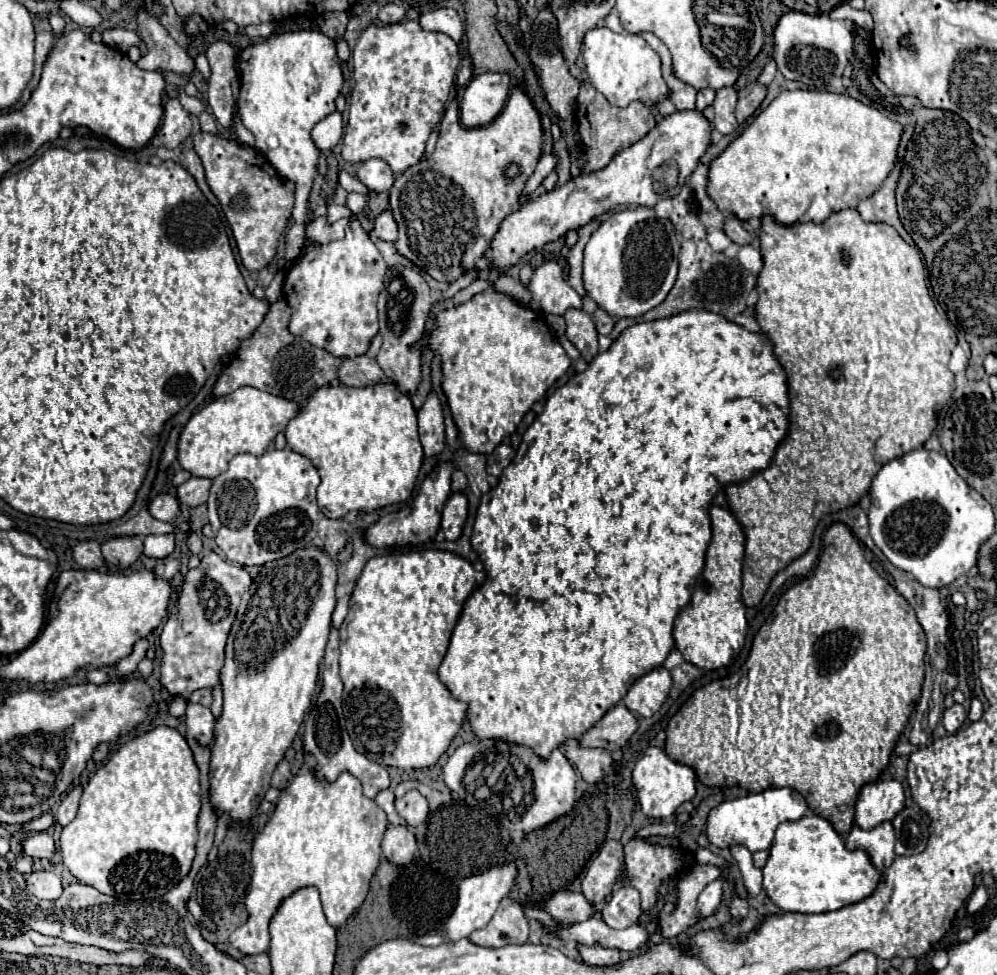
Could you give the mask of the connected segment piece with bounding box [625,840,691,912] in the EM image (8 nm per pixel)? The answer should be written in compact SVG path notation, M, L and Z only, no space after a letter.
M631 840L625 846L625 884L639 890L641 908L647 912L655 906L657 888L661 882L689 868L689 862L691 854L687 862L683 862L671 848L651 846L643 840Z

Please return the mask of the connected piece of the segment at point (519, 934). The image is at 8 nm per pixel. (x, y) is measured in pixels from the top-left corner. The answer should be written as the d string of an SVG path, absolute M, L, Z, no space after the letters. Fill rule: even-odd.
M503 898L491 922L473 932L469 940L483 948L503 948L509 944L525 944L529 938L529 922L519 902Z

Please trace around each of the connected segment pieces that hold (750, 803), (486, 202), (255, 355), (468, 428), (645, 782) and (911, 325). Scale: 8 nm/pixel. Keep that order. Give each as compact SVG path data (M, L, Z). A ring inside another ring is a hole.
M793 788L763 790L759 794L749 794L745 798L723 802L717 808L713 808L707 818L707 836L709 836L709 842L719 848L729 848L731 844L737 842L747 846L751 852L769 850L777 824L785 820L801 820L801 816L805 816L807 810L809 808L805 798Z
M521 88L511 90L503 112L489 126L483 128L465 128L459 120L459 102L457 98L453 98L441 120L435 152L423 162L423 166L419 162L417 166L411 166L401 176L397 176L393 190L389 194L389 204L399 224L397 250L435 280L453 282L459 276L463 276L483 256L491 236L499 228L499 222L519 208L519 196L523 192L523 186L541 158L541 144L543 144L541 116ZM509 164L519 164L521 174L517 180L503 178L503 170Z
M277 300L275 304L271 304L261 326L255 330L255 334L251 338L247 338L241 344L237 358L219 376L219 380L213 388L213 394L217 398L225 396L241 386L253 386L257 390L269 392L273 396L281 396L285 400L297 400L301 396L305 398L305 396L313 394L317 388L321 388L337 378L335 372L337 372L341 360L331 356L329 352L313 348L305 340L293 336L287 330L289 316L291 316L291 308L287 306L285 300Z
M493 290L477 294L457 308L439 312L433 332L427 334L419 344L423 348L429 346L437 354L441 354L443 390L453 412L453 420L459 428L461 444L469 452L479 454L491 454L503 438L511 436L521 424L523 416L531 410L531 406L545 396L545 386L553 386L571 366L569 356L551 334L541 314L517 304L511 296Z
M661 748L645 750L643 758L633 768L633 784L637 790L637 800L641 804L641 810L649 818L667 820L675 814L675 810L683 802L687 802L695 796L695 772L689 766L671 760Z
M897 162L885 184L871 196L877 222L885 224L865 222L857 210L841 210L821 224L799 222L785 226L777 224L771 216L761 218L763 270L757 278L759 300L755 304L755 320L771 340L773 354L787 374L791 414L789 432L769 468L741 484L727 486L729 508L747 536L741 590L747 606L757 606L773 576L807 552L813 530L823 514L857 504L869 492L873 476L885 462L929 440L937 426L935 408L943 406L955 388L951 371L955 376L966 372L969 361L966 352L956 345L951 356L957 344L955 328L947 318L939 316L946 312L937 302L929 281L925 282L924 257L899 220L895 200L899 176L901 162Z

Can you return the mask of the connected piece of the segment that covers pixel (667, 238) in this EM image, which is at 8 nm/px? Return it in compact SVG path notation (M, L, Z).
M625 208L607 214L599 228L593 232L585 246L585 260L583 260L583 284L589 294L603 310L607 310L615 318L623 316L643 316L651 308L659 306L669 290L675 284L677 278L677 266L679 266L679 254L681 244L677 242L677 232L671 224L671 220L659 218L653 208Z

